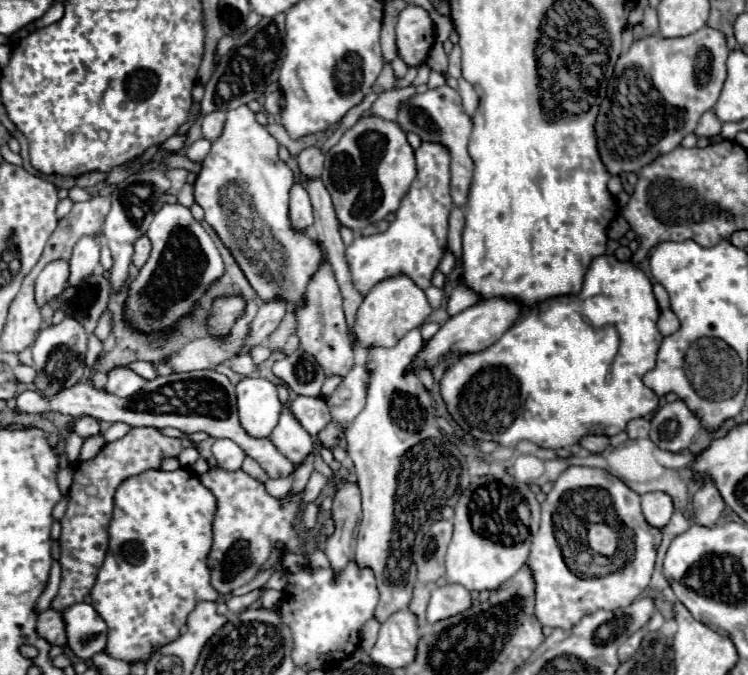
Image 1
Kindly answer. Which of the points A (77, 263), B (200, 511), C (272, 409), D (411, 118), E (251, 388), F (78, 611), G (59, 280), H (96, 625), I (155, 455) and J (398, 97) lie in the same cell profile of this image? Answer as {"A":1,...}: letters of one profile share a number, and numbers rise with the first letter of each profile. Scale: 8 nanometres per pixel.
{"A":1,"B":2,"C":3,"D":4,"E":3,"F":5,"G":6,"H":5,"I":7,"J":8}

